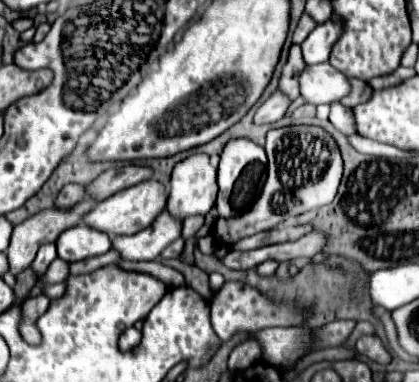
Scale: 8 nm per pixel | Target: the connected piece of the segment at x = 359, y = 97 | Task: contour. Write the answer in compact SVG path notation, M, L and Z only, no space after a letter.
M350 80L350 82L352 82L352 92L350 92L350 96L342 98L344 106L354 108L358 104L368 102L368 98L372 98L372 86L368 82L362 82L362 80Z

